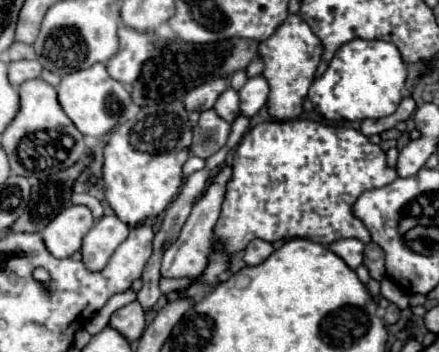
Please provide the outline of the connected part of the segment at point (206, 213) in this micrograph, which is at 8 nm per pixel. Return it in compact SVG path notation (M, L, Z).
M223 165L219 169L219 173L211 179L211 183L209 183L207 191L203 193L203 197L199 201L195 201L193 211L191 211L187 223L181 229L179 239L169 249L165 249L165 253L163 253L163 259L161 259L161 275L163 277L197 277L197 275L201 275L201 271L207 265L207 257L211 253L213 227L219 219L221 205L225 201L227 183L231 181L231 177L233 177L233 169L229 165Z

